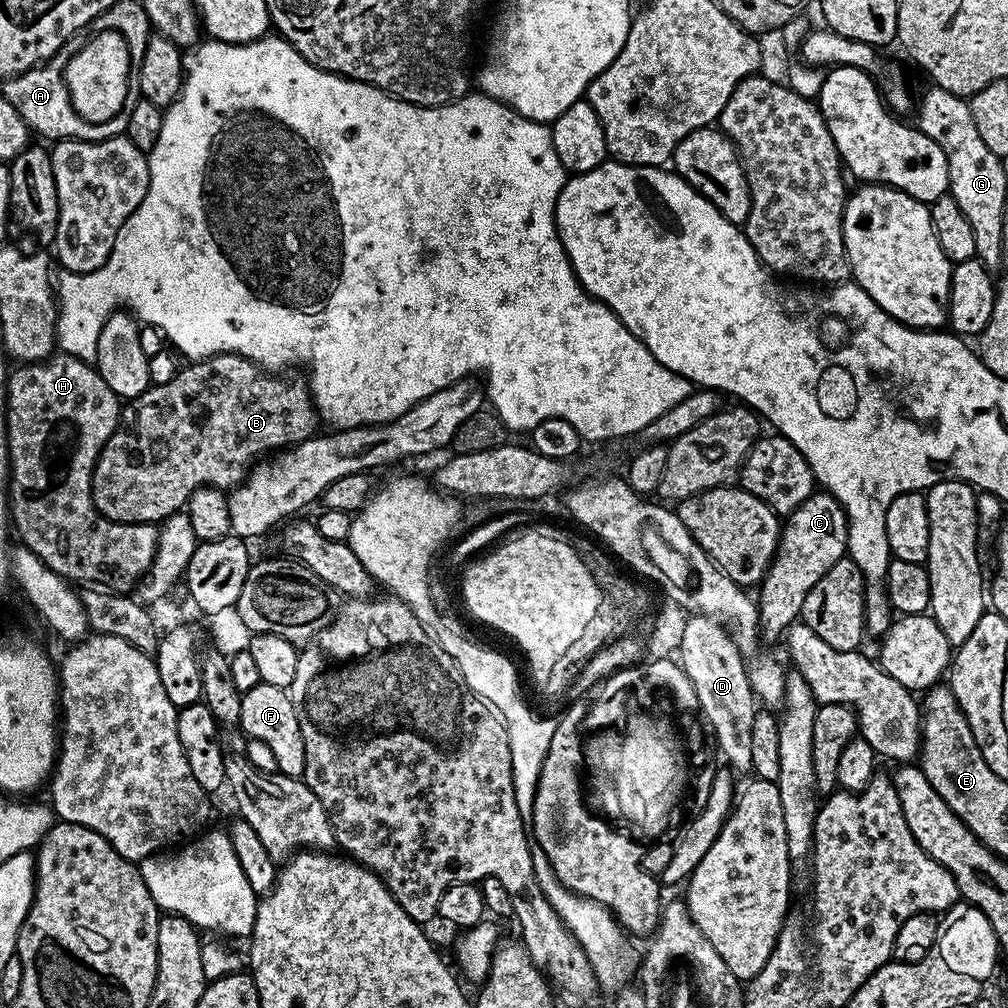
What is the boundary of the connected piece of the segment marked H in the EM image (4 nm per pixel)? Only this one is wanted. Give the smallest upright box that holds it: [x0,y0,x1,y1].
[3,354,157,593]

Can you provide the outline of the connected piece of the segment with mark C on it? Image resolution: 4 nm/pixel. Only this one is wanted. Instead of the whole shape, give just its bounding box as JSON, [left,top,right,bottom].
[758,490,848,640]

